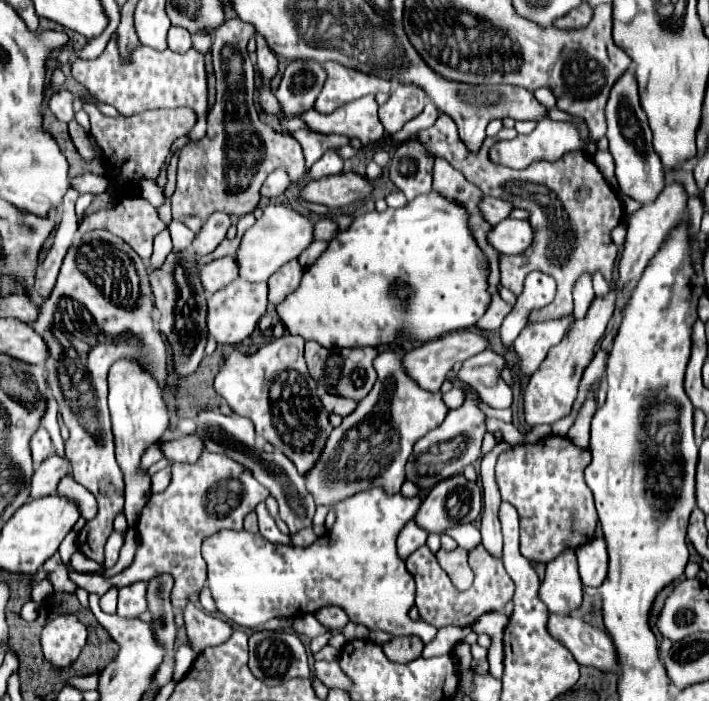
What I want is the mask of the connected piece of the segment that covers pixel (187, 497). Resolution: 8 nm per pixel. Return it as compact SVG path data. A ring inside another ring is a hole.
M203 452L195 464L173 464L171 484L161 494L153 494L139 516L135 526L139 546L131 566L109 580L99 572L81 574L75 570L69 572L69 578L87 592L103 596L111 586L121 588L135 580L149 580L161 572L169 572L175 578L171 602L175 608L185 608L189 594L199 592L207 578L205 560L201 556L203 538L221 528L241 530L245 514L253 512L267 496L265 486L261 486L245 466L239 466L239 462L225 454Z

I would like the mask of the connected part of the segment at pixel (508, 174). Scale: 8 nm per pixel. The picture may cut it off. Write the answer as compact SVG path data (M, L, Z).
M440 113L435 124L421 130L417 137L431 154L447 160L455 170L459 170L467 182L475 184L485 196L507 198L515 202L515 208L529 212L531 228L535 228L535 242L523 254L503 254L499 256L501 284L515 294L523 292L525 276L539 270L557 282L555 300L529 314L529 324L565 318L573 312L573 286L581 274L601 272L607 284L613 284L613 272L619 248L611 240L611 230L623 222L623 204L615 188L605 180L595 162L583 150L567 152L557 162L537 162L525 170L513 170L493 164L487 158L487 150L497 140L511 140L517 136L512 128L502 128L495 138L487 138L479 152L469 152L457 136L455 122L446 114Z

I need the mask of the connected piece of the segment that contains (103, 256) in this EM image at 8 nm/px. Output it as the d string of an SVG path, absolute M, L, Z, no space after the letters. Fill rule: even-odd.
M107 230L75 234L65 254L57 284L39 310L33 328L49 348L45 362L47 384L71 436L65 442L73 476L97 500L97 516L77 536L77 548L103 564L103 546L113 532L113 518L123 510L123 472L115 460L115 444L107 408L107 372L117 358L135 358L159 378L165 388L167 370L173 368L169 344L153 330L153 294L147 266L123 238Z

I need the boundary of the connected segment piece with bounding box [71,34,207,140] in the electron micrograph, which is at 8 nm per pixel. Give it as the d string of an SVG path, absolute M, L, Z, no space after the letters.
M117 34L111 36L105 52L95 60L75 60L71 64L71 76L81 82L97 100L121 108L177 108L191 106L197 118L203 118L203 124L197 124L195 140L205 134L205 118L207 118L207 102L183 100L183 98L207 98L207 72L205 72L205 56L195 48L185 54L175 54L169 48L159 52L149 46L137 46L127 58L121 58Z

